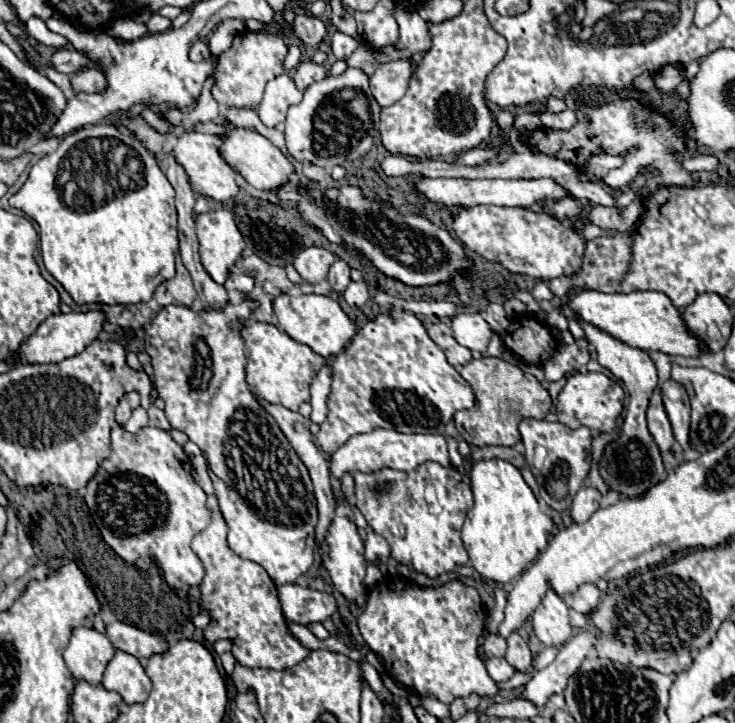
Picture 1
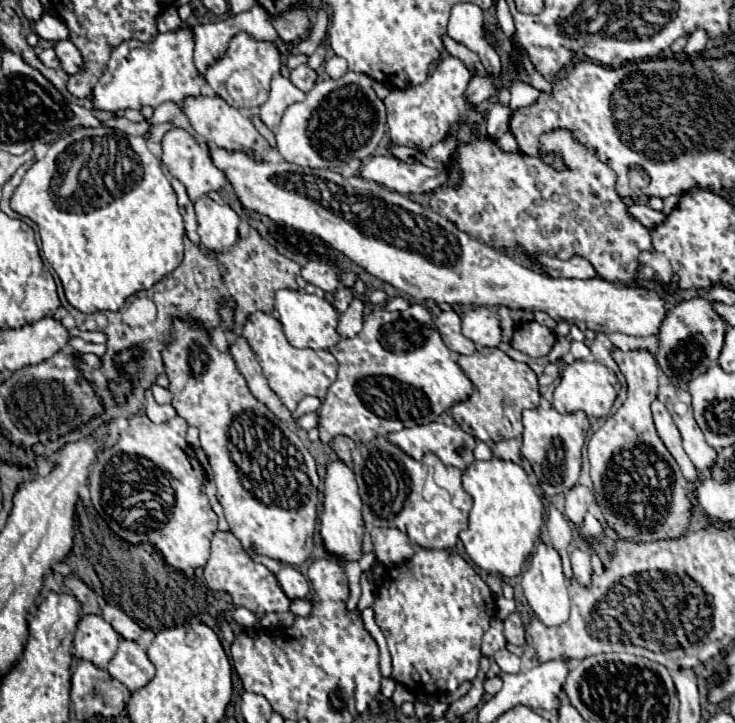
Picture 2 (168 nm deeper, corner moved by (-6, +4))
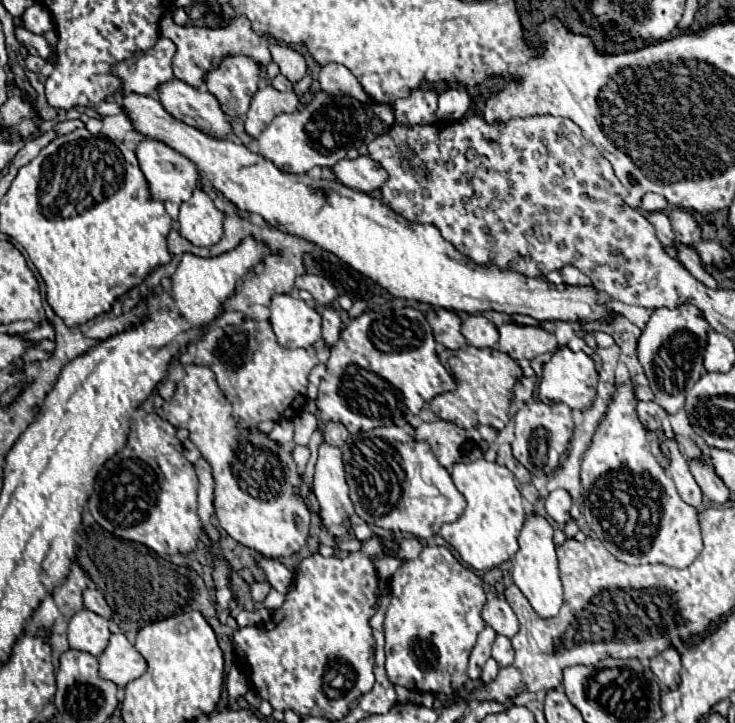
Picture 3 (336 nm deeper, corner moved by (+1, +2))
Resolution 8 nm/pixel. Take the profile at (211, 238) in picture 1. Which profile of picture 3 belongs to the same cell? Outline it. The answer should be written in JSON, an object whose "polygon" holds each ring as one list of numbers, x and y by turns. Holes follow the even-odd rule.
{"polygon":[[200,188,194,190,188,202,180,204,180,234,196,246,212,246,220,240,224,214,214,206,210,196]]}

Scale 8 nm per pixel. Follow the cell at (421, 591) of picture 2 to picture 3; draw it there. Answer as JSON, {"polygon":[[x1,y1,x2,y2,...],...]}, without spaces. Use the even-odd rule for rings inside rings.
{"polygon":[[426,546,422,554,396,570,390,582,392,602,386,610,386,672,392,684,430,694,458,692,468,682,468,658,478,632,486,626,480,612,486,602,482,578,460,564,444,546]]}

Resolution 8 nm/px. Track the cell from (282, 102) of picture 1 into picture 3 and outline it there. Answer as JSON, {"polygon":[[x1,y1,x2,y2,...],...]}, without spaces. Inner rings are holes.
{"polygon":[[272,86,258,90,250,102,250,110,246,114,246,132,252,138,258,138,264,126,274,120,278,114,290,114,300,108,300,100,294,92,278,92]]}

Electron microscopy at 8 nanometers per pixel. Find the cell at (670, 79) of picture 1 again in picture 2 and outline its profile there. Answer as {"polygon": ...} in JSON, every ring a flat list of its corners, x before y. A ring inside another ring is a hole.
{"polygon":[[699,30,699,32,695,32,695,34,689,38,689,42,687,42,687,48,685,48,683,52,685,52,687,56,701,54,701,52,705,50,705,42,707,42,707,32]]}

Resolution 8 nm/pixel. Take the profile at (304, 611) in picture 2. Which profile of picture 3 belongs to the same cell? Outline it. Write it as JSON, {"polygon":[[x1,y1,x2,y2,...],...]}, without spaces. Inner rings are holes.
{"polygon":[[274,588,268,592,268,596,262,600,262,602,258,602,258,604,254,604,256,608,268,608,268,610,276,610,276,608,280,608,284,604,284,594,280,594,280,592,276,592]]}

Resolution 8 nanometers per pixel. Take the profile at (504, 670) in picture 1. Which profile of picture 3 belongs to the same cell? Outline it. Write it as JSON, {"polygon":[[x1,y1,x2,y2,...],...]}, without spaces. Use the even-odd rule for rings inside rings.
{"polygon":[[498,634,492,646,492,658,500,664,500,666,510,666,514,660,514,648,510,644,510,638]]}

